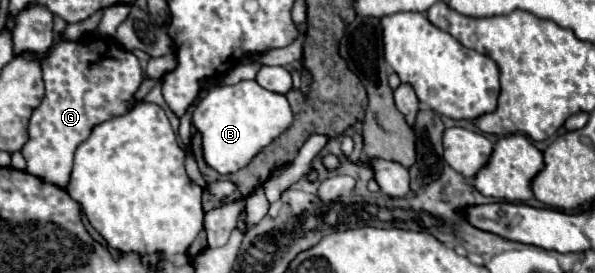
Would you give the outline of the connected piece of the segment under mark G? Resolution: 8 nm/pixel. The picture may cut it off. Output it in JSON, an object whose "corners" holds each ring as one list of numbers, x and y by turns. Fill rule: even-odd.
{"corners":[[54,16,54,46,42,62,44,98,30,118,30,140,22,148,28,164,26,172,50,184,66,186,72,170,74,152,84,142,90,130,118,114,126,114,134,102,134,92,142,82,138,58,122,48,114,38,108,40,66,40,66,22],[100,52,118,52,118,58,102,56]]}

